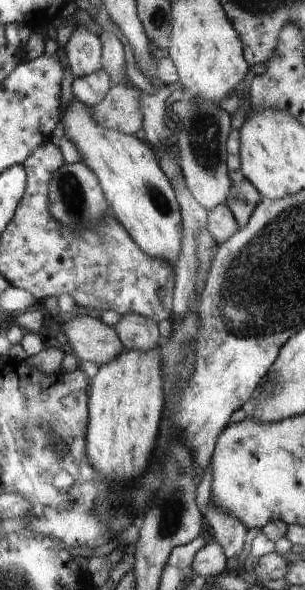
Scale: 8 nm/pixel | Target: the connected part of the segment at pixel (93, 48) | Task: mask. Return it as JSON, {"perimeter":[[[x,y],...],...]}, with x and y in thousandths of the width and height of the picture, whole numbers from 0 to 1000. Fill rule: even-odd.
{"perimeter":[[[249,42],[216,83],[226,114],[236,114],[246,134],[338,117],[334,73],[282,46]]]}

